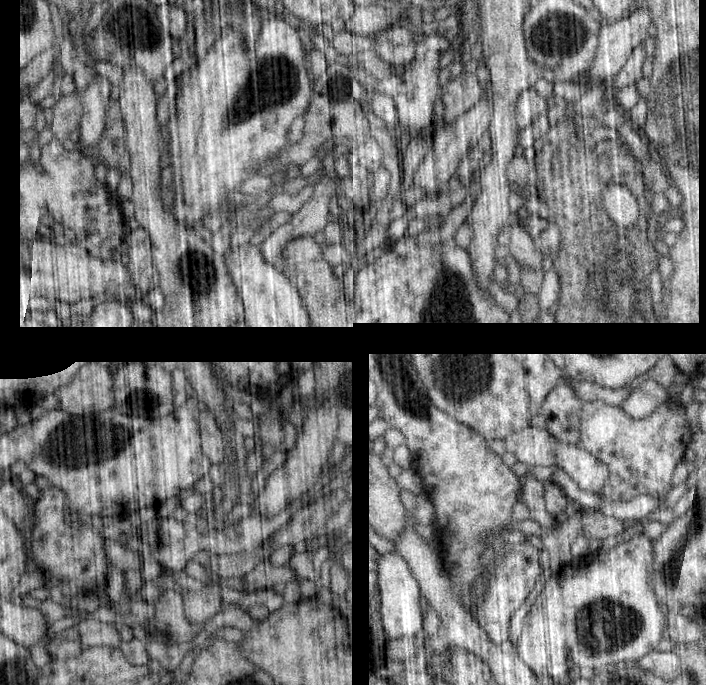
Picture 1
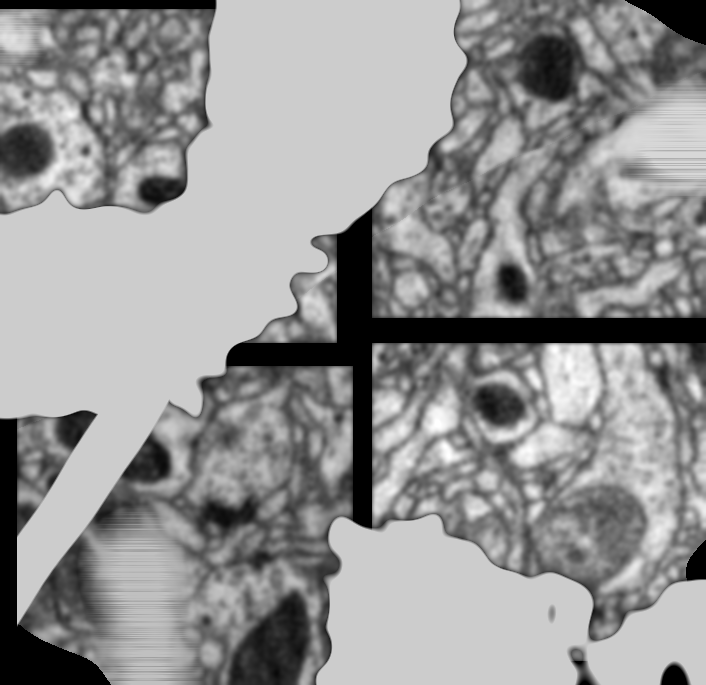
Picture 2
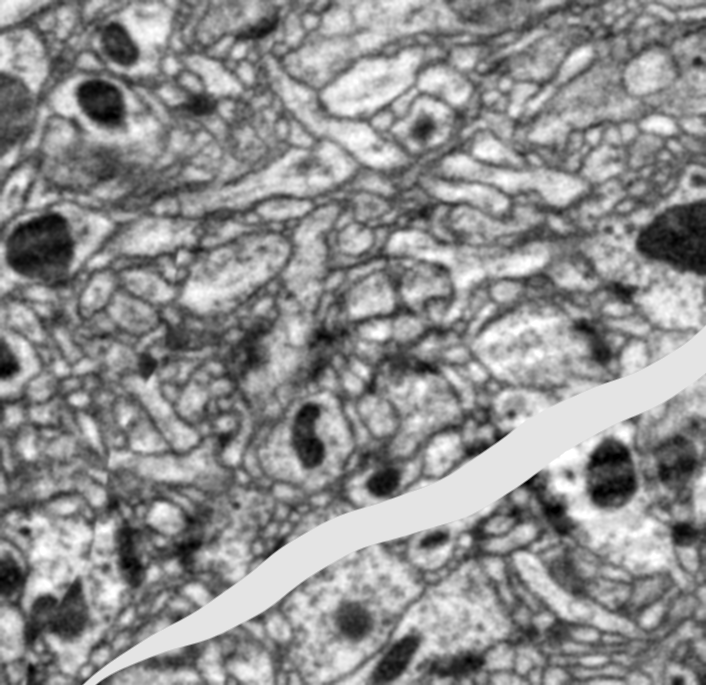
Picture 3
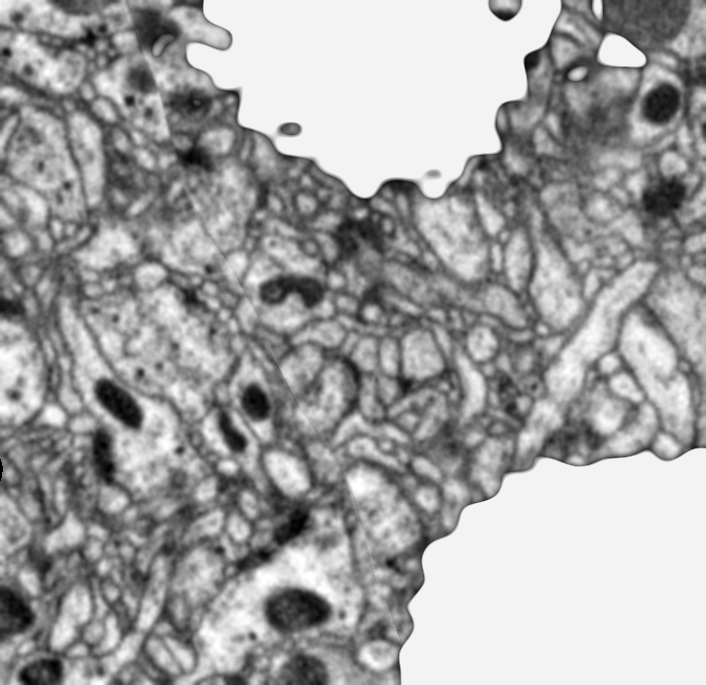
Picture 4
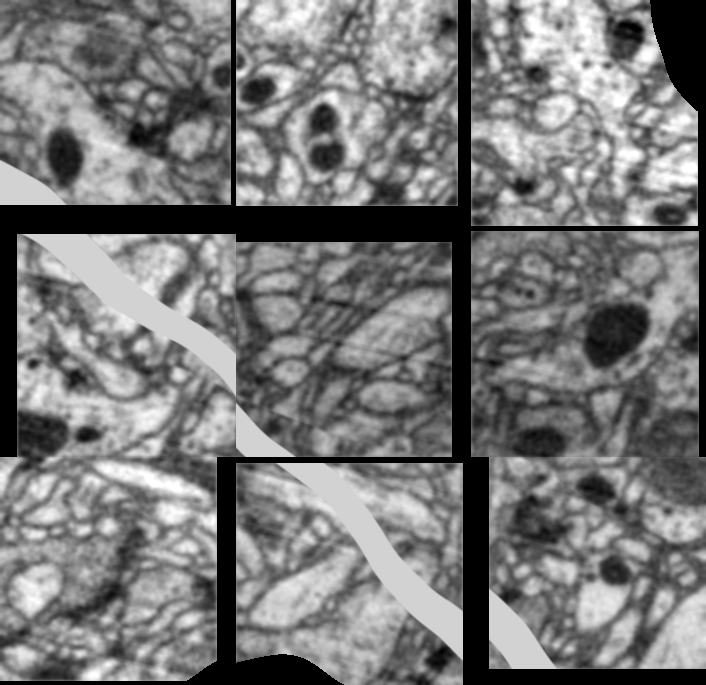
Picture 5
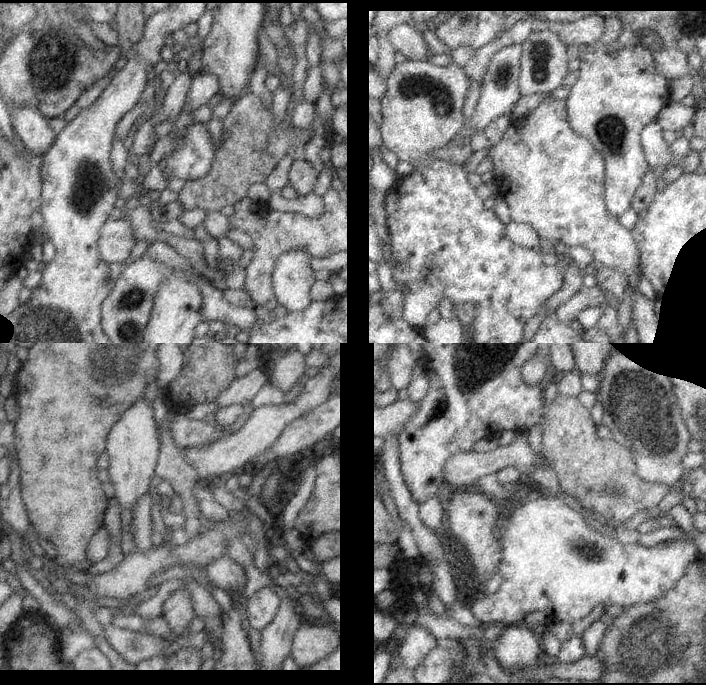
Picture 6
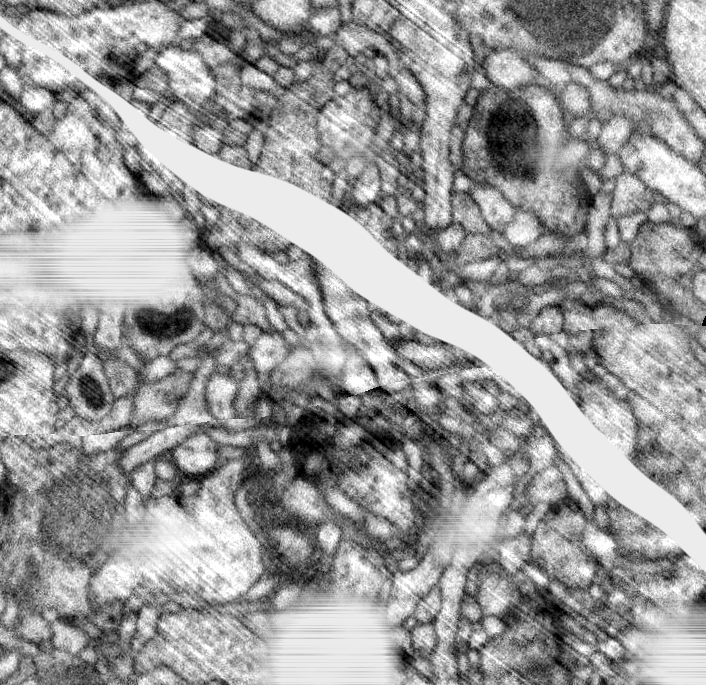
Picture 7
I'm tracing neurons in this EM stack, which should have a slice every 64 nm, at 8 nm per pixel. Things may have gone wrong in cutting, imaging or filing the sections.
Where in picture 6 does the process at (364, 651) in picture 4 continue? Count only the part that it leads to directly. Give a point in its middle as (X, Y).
(468, 467)

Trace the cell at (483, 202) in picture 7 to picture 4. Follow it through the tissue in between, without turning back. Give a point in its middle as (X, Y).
(600, 206)

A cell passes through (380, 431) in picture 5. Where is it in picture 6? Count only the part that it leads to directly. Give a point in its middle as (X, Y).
(178, 610)

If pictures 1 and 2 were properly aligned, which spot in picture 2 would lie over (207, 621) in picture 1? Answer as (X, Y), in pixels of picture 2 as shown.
(170, 117)

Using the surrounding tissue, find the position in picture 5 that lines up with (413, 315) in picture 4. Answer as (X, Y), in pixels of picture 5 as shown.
(311, 300)

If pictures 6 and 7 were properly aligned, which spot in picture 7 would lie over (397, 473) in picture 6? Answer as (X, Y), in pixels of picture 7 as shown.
(376, 549)

